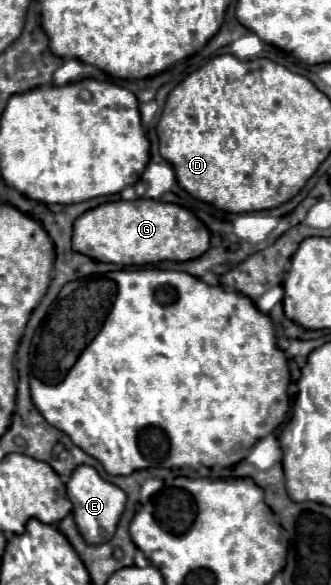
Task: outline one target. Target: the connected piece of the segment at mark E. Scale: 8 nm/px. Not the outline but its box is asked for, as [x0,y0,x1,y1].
[66,464,126,544]

